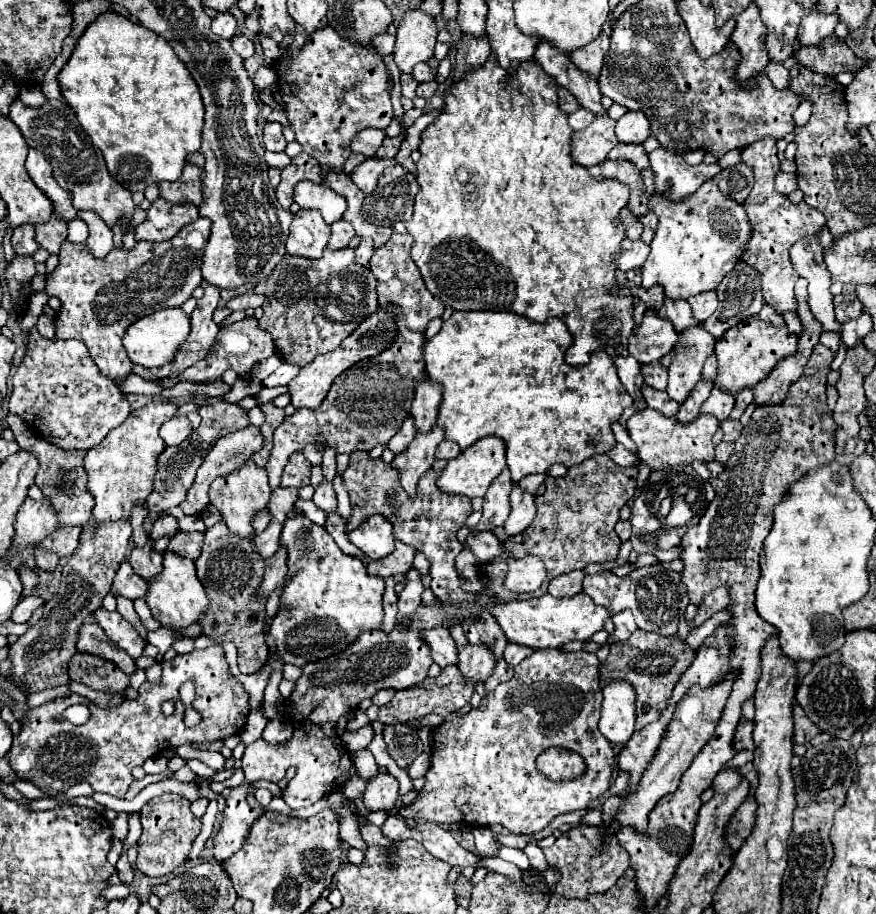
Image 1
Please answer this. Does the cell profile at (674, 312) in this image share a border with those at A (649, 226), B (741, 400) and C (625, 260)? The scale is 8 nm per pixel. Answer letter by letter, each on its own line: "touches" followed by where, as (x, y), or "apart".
A: apart
B: apart
C: apart

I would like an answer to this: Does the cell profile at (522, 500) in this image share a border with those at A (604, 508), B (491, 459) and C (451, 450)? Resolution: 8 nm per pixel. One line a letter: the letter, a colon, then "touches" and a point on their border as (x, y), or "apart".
A: touches (530, 521)
B: apart
C: apart

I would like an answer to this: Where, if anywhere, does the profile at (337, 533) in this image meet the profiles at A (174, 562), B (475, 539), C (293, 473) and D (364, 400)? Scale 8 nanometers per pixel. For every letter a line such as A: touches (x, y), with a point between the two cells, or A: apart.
A: apart
B: apart
C: apart
D: apart

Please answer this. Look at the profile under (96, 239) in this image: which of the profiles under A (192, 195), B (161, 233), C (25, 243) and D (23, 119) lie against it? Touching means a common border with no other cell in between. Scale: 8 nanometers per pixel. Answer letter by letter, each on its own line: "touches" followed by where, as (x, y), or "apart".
A: apart
B: apart
C: apart
D: touches (97, 215)

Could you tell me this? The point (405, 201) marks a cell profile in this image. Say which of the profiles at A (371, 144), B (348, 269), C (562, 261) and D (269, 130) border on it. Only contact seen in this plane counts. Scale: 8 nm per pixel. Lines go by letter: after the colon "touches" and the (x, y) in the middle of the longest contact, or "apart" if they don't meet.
A: apart
B: apart
C: touches (414, 198)
D: apart

